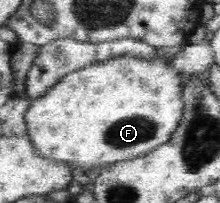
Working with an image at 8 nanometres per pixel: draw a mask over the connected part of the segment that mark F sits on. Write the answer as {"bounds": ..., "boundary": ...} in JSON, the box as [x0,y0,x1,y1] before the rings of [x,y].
{"bounds":[24,56,183,174],"boundary":[[[122,56],[66,74],[48,92],[32,99],[24,114],[26,131],[34,152],[42,157],[64,161],[68,167],[85,174],[94,174],[100,168],[118,161],[142,157],[153,148],[170,141],[172,133],[181,124],[183,75],[170,62],[146,61]]]}

